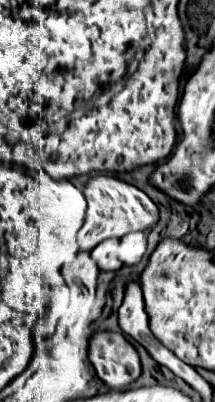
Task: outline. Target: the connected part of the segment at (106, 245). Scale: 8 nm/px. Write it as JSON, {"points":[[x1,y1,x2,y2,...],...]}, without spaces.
{"points":[[103,240,91,250,91,258,99,264,99,270,119,270,123,262,117,258,119,240]]}

